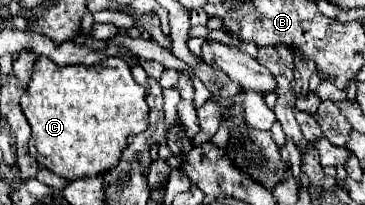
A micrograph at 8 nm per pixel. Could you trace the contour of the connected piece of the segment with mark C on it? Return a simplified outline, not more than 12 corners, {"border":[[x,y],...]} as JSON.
{"border":[[38,57],[30,156],[68,181],[118,165],[148,127],[120,57]]}

